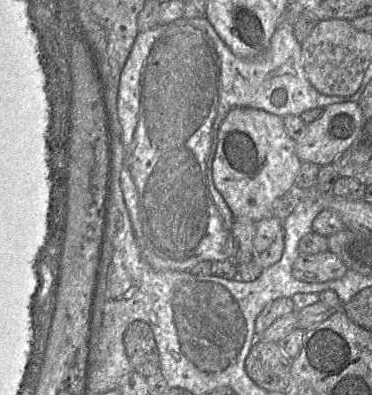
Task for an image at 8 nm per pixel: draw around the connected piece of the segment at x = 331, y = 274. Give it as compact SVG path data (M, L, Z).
M333 252L300 253L292 267L292 275L307 283L322 283L336 280L345 275L347 267Z

